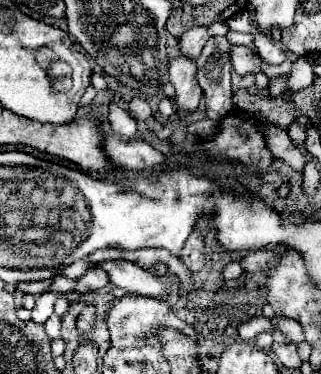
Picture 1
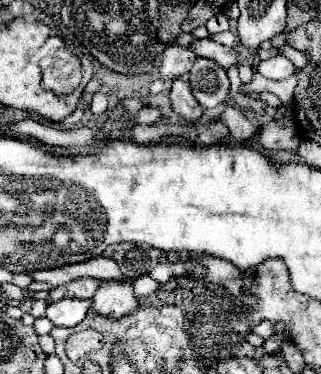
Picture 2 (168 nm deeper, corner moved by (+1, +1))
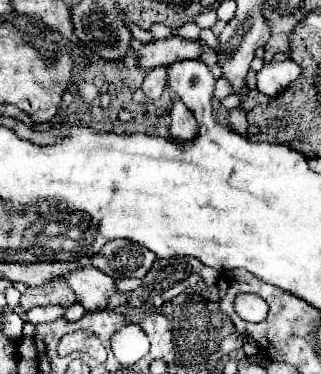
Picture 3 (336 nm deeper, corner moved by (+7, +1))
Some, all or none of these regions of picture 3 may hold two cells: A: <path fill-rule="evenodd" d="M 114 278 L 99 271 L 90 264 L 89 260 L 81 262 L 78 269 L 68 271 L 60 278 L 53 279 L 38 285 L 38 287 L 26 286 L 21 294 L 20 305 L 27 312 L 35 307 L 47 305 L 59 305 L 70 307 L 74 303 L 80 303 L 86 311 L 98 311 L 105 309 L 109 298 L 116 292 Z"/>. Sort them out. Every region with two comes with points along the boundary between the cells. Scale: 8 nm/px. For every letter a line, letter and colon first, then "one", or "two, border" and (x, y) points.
A: two, border (59, 279), (62, 279), (72, 291), (76, 301)

